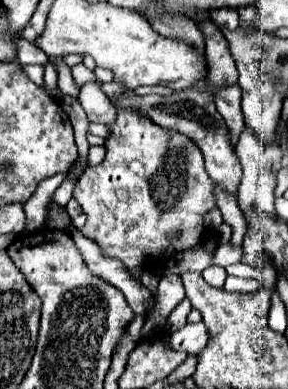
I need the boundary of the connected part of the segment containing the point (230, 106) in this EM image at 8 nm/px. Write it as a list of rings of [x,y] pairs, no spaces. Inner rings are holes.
[[[239,87],[217,89],[215,91],[215,105],[217,105],[217,111],[225,119],[231,145],[235,147],[241,131],[245,129],[245,121],[243,121],[243,113],[241,113],[241,89]]]

